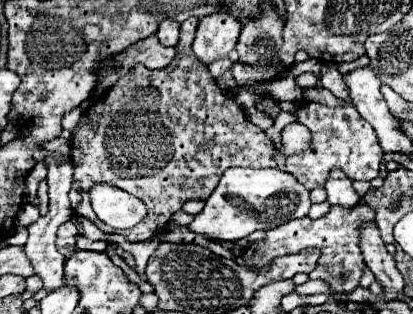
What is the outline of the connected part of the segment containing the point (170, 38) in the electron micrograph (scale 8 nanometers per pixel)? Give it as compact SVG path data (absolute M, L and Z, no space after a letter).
M165 19L159 25L157 37L159 37L159 41L163 45L177 45L177 41L179 41L179 23L177 21L171 21L171 19Z

